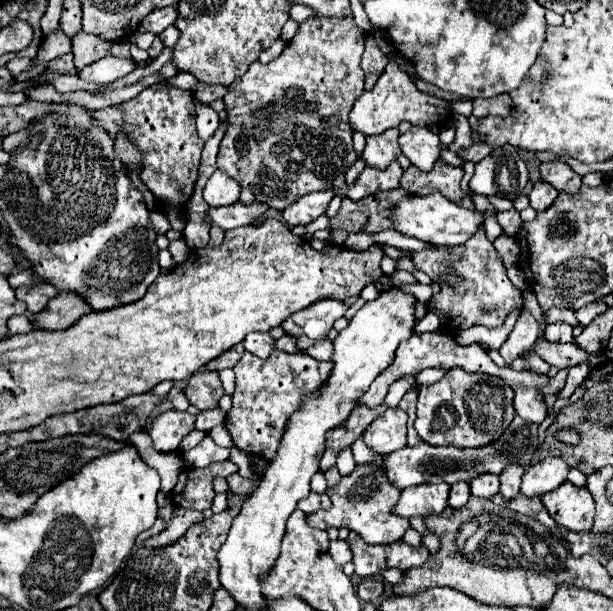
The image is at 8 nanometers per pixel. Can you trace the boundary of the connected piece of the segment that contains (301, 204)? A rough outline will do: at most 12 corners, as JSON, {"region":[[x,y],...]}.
{"region":[[333,190],[301,196],[283,210],[289,226],[309,224],[325,214]]}

